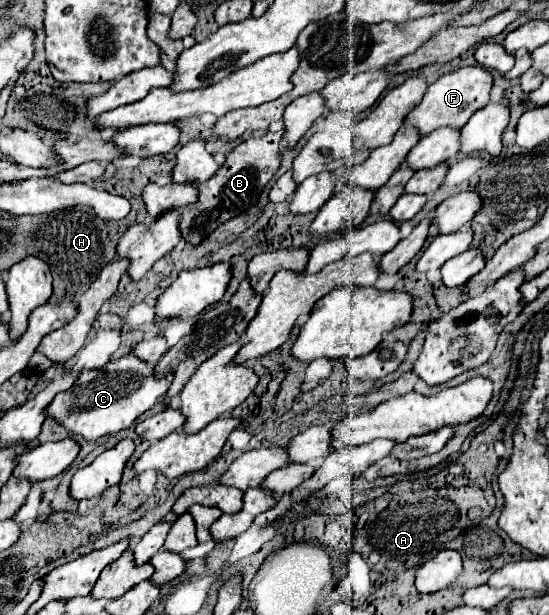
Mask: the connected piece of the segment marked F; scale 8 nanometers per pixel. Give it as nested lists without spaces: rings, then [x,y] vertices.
[[[478,65],[462,67],[458,71],[446,73],[436,83],[428,85],[422,103],[406,115],[404,123],[414,125],[418,129],[420,137],[424,137],[440,127],[462,129],[468,123],[468,119],[474,115],[474,111],[478,111],[480,107],[484,107],[484,103],[488,103],[490,89],[492,89],[492,75]]]

